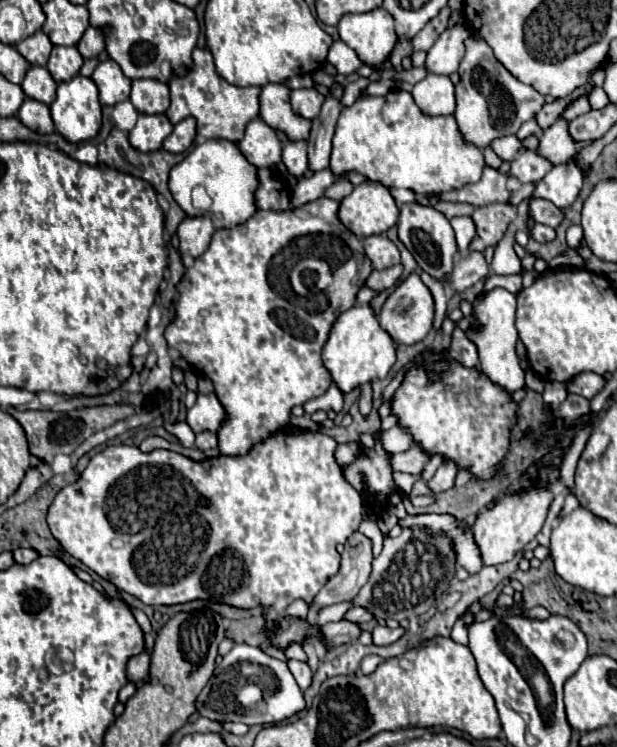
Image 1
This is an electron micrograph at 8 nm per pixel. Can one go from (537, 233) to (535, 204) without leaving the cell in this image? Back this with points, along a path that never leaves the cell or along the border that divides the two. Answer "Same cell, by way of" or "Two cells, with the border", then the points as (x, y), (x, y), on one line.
Two cells, with the border (535, 222), (543, 223), (544, 225), (549, 225), (550, 227), (553, 227), (556, 230)

